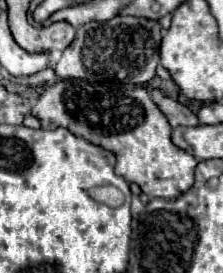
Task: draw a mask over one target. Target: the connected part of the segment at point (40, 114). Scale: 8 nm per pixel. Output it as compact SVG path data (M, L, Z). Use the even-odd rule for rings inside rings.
M60 80L54 86L48 86L42 90L36 106L32 108L32 116L40 120L40 126L44 130L68 128L76 136L82 136L90 140L92 144L98 144L114 152L116 172L128 182L136 182L142 188L142 192L148 194L150 198L158 196L158 198L174 200L194 184L194 170L198 166L198 160L172 142L172 126L168 118L160 112L160 108L154 104L146 88L134 88L132 92L132 90L122 90L122 88L94 86L84 80Z

